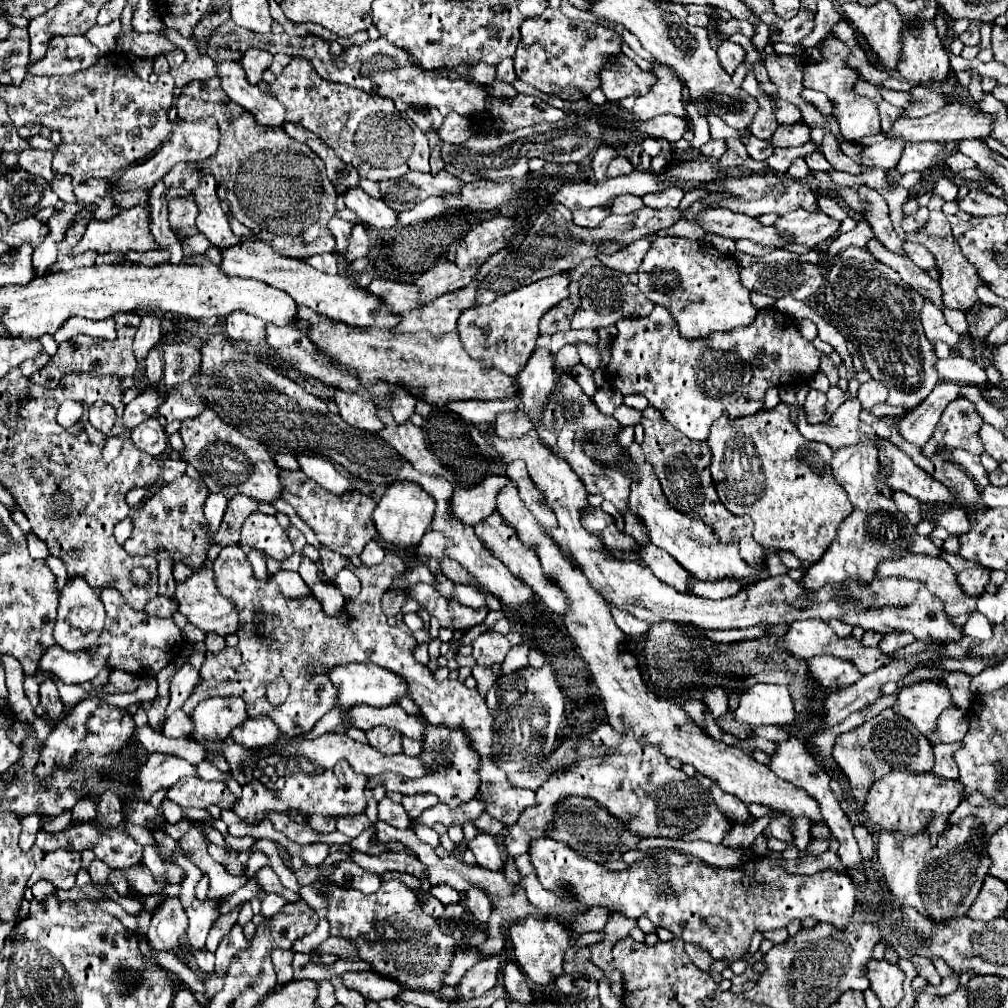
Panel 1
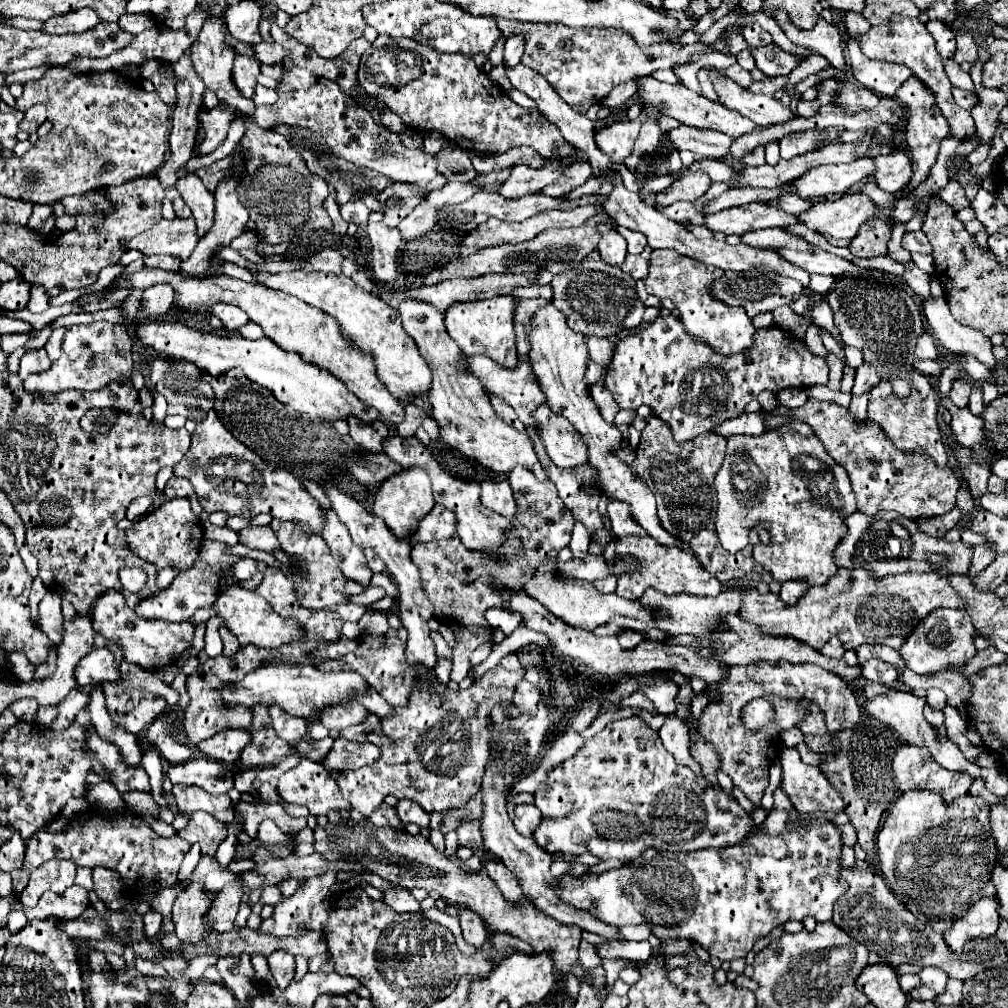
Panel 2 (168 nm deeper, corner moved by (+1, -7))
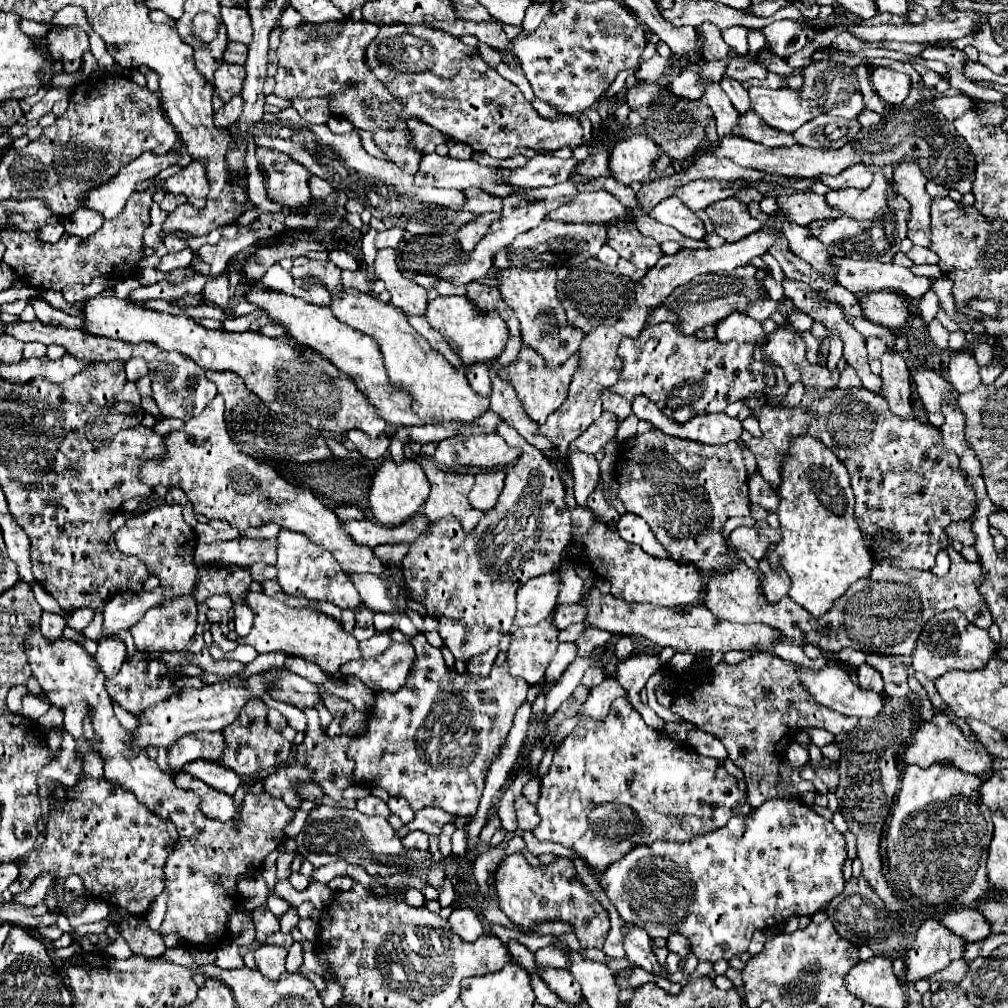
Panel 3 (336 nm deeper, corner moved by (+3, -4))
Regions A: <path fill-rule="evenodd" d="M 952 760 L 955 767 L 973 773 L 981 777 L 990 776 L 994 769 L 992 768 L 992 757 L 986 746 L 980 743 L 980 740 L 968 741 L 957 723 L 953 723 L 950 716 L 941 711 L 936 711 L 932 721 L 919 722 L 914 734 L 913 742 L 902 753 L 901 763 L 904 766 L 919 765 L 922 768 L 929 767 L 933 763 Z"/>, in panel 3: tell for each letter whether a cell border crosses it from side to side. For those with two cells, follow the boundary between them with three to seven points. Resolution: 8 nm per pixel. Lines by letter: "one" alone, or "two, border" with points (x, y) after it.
A: one

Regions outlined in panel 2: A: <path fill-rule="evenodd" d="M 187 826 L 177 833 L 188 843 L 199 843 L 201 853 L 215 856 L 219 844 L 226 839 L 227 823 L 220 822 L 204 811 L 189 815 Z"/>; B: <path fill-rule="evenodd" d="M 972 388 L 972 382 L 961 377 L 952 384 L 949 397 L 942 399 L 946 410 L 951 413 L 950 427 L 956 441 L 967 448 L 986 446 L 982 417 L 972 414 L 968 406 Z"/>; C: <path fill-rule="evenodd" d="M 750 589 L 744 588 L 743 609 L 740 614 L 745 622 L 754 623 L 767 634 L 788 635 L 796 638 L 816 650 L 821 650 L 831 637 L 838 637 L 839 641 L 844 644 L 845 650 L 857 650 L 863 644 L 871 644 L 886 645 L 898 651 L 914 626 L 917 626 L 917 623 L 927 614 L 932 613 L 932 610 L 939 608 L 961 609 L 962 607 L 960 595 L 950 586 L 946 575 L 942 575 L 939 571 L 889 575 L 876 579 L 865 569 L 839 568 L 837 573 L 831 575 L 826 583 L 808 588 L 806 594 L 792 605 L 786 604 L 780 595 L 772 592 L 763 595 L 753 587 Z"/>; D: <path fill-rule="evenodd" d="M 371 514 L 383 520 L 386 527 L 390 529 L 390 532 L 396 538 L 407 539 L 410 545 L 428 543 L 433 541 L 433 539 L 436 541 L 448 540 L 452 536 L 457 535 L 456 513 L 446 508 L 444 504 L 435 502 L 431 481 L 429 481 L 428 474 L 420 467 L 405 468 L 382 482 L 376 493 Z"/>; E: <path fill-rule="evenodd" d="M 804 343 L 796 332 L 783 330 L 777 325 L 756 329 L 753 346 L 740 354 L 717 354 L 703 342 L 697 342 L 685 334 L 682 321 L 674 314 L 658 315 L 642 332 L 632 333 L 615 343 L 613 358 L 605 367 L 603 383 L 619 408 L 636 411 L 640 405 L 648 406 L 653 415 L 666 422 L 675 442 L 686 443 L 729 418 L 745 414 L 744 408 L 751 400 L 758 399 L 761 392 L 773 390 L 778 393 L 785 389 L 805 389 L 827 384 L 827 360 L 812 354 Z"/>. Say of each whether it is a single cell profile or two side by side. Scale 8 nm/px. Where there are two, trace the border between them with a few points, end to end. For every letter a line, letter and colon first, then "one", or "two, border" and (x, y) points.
A: one
B: two, border (949, 397), (957, 406), (968, 407)
C: one
D: two, border (437, 503), (423, 516), (408, 540)
E: one

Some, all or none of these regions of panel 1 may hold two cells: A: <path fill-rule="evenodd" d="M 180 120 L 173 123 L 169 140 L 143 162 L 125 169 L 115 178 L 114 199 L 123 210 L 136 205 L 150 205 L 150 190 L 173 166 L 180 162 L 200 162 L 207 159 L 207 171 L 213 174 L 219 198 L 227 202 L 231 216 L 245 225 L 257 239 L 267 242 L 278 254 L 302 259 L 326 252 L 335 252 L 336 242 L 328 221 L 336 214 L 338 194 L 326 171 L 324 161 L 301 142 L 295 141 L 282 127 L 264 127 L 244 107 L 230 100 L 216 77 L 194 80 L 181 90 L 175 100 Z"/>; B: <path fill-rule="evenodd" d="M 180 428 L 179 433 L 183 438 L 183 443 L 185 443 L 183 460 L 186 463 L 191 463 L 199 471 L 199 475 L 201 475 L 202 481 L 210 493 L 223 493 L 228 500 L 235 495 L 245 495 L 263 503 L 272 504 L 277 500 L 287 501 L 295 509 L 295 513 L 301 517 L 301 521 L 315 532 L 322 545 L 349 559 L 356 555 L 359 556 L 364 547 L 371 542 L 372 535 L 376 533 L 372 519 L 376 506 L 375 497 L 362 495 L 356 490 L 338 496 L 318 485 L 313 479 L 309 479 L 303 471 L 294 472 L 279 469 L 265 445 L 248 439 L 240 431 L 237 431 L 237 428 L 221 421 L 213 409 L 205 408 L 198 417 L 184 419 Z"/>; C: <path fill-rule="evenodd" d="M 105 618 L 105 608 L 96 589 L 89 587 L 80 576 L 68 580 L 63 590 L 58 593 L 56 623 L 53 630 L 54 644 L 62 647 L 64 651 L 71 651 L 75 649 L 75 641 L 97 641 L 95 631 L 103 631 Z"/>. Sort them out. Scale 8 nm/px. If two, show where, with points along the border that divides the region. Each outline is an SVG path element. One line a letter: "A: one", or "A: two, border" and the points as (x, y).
A: two, border (180, 119), (191, 121), (210, 117), (217, 125), (218, 145), (207, 159)
B: two, border (281, 469), (279, 480), (283, 488), (282, 499)
C: one

